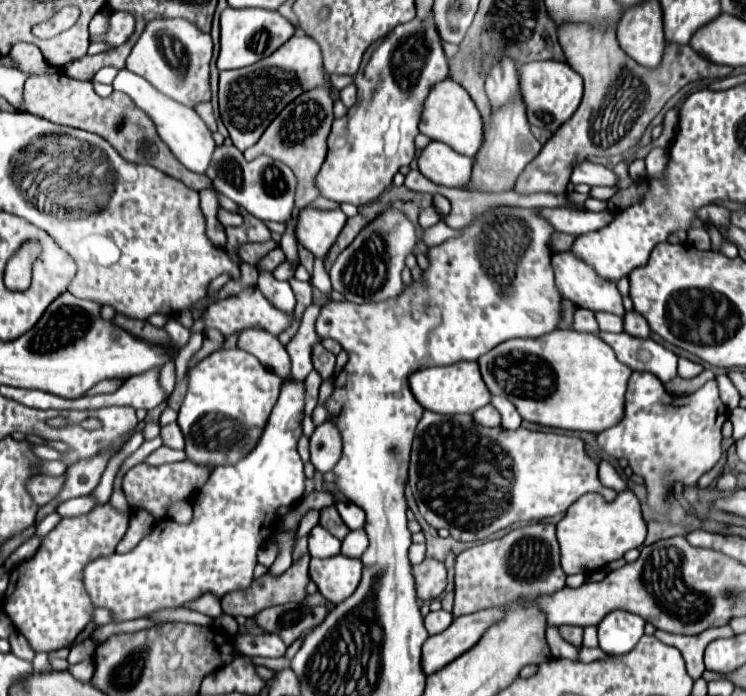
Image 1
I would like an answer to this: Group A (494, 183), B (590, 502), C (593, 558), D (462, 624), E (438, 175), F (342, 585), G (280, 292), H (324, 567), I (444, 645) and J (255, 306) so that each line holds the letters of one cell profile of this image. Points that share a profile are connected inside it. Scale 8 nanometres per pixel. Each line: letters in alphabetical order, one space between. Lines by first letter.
A
B C
D I
E
F H
G
J

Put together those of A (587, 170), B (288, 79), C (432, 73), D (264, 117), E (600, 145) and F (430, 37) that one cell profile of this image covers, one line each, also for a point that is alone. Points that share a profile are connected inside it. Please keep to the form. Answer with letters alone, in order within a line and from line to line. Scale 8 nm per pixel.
A
B D
C F
E

